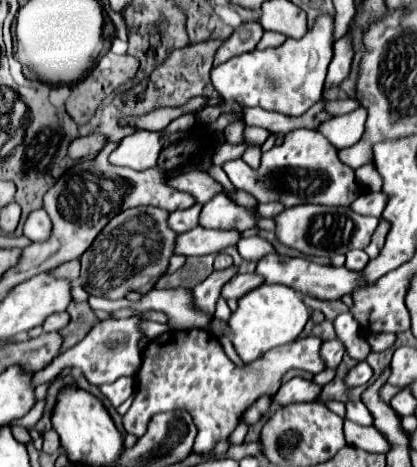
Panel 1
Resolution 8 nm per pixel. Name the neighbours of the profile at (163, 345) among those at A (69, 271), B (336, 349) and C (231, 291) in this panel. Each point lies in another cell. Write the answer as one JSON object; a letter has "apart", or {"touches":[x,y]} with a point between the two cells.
{"A":"apart","B":{"touches":[320,356]},"C":"apart"}

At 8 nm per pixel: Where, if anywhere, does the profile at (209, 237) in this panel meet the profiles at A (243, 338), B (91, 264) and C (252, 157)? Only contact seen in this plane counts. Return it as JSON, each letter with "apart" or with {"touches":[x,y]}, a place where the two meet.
{"A":"apart","B":{"touches":[175,243]},"C":"apart"}

